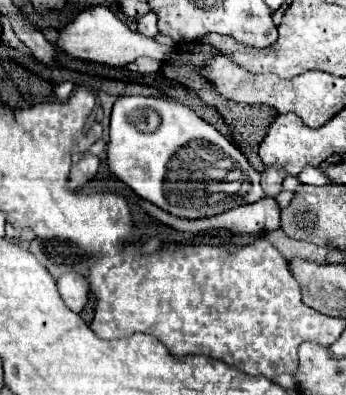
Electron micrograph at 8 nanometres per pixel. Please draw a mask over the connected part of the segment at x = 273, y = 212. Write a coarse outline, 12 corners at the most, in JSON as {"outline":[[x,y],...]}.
{"outline":[[274,198],[224,214],[184,220],[138,200],[156,220],[182,230],[272,232],[280,228]]}

